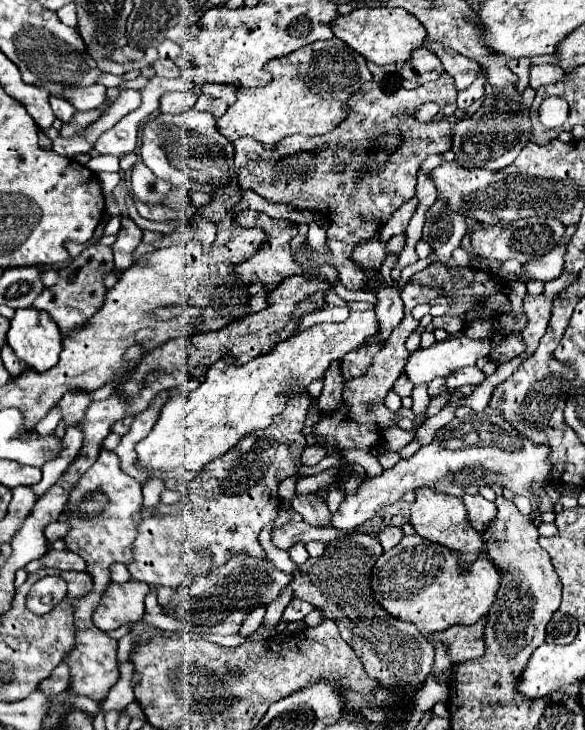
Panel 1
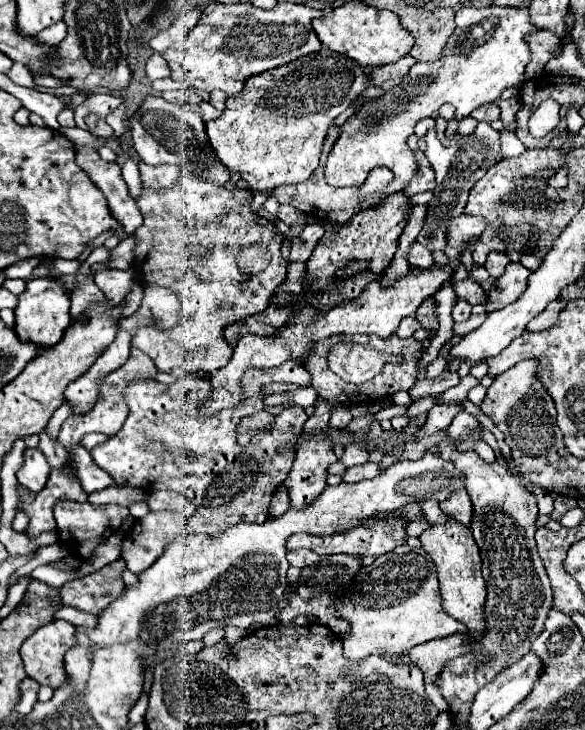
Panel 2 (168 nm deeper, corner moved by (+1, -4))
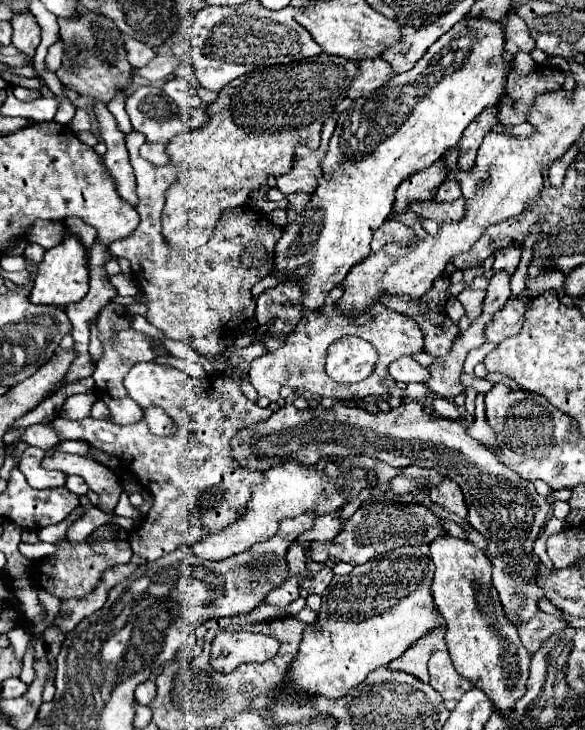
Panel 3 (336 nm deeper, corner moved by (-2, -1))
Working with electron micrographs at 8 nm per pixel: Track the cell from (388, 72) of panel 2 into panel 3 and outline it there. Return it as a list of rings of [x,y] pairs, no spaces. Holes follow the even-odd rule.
[[[384,58],[362,60],[360,62],[360,72],[354,78],[354,82],[350,84],[350,90],[346,92],[346,96],[348,98],[366,96],[366,94],[374,92],[376,88],[384,86],[392,76],[394,76],[394,70]]]

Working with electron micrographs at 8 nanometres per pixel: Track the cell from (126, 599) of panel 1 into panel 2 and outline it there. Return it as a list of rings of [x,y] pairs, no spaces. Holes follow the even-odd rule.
[[[117,559],[91,575],[73,579],[71,589],[59,591],[63,605],[99,615],[113,599],[117,599],[117,595],[121,595],[121,589],[125,589],[121,579],[123,569],[125,561]]]

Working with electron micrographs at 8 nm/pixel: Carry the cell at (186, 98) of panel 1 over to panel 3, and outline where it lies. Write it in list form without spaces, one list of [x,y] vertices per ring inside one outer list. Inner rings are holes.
[[[176,76],[174,80],[168,80],[162,88],[170,98],[174,98],[178,102],[180,108],[194,108],[194,106],[202,106],[202,100],[196,96],[196,90],[180,76]]]

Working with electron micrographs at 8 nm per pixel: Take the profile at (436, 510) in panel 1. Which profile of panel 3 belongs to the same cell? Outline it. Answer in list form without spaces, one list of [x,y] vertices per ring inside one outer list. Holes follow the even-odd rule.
[[[440,536],[430,544],[430,558],[436,564],[432,596],[438,612],[446,620],[446,646],[454,668],[474,682],[476,688],[484,690],[492,700],[494,708],[500,712],[510,712],[514,702],[524,696],[530,654],[522,646],[516,626],[504,616],[496,588],[492,586],[490,560],[484,550],[476,548],[472,542]]]

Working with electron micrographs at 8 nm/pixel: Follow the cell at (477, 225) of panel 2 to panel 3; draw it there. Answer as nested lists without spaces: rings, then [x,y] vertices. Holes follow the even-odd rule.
[[[458,198],[454,202],[444,202],[444,204],[430,200],[430,202],[424,202],[424,204],[412,204],[410,212],[416,212],[424,218],[430,218],[438,224],[448,224],[448,222],[464,220],[464,200]]]

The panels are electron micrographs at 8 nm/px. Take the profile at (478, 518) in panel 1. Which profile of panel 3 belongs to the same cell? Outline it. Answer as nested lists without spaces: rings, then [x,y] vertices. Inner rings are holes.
[[[444,480],[438,488],[430,490],[430,500],[438,506],[442,506],[444,510],[460,516],[460,518],[466,518],[468,514],[468,508],[466,508],[466,502],[464,502],[464,496],[462,496],[462,490],[456,482],[452,480]]]

